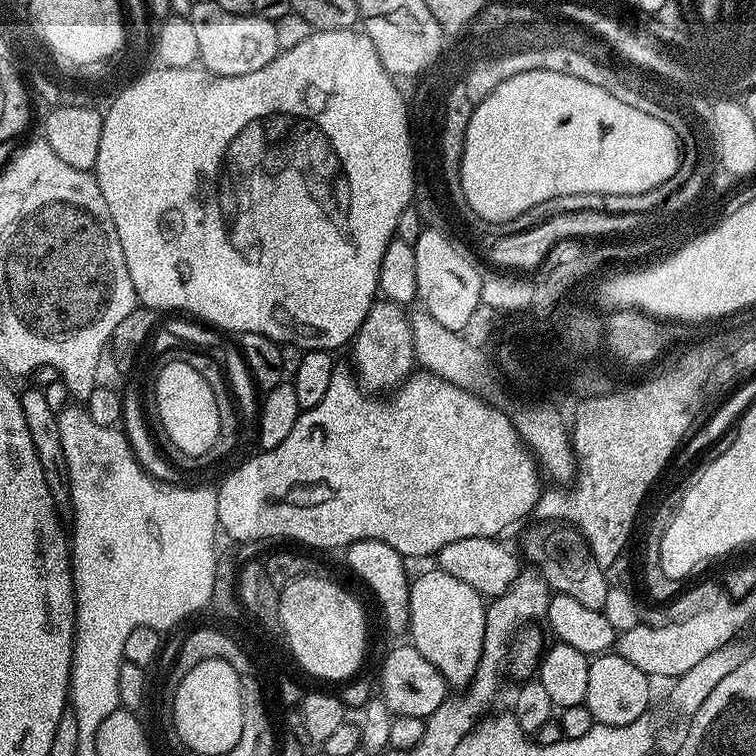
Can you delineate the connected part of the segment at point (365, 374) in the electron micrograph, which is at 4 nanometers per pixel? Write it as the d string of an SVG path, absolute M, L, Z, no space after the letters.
M391 300L376 301L350 346L355 362L352 366L357 380L367 391L384 392L395 389L415 369L413 332L409 315L404 312L405 309L401 305Z

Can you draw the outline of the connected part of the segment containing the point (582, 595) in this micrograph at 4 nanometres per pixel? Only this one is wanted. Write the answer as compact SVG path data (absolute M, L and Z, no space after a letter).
M542 526L528 540L528 554L539 568L549 589L556 594L570 594L590 610L604 611L609 586L590 546L577 528L571 526Z

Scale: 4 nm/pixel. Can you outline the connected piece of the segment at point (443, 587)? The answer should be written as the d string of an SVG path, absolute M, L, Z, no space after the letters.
M439 570L424 572L411 581L409 590L410 642L442 674L449 689L463 690L478 670L482 637L486 630L486 600L466 582Z

